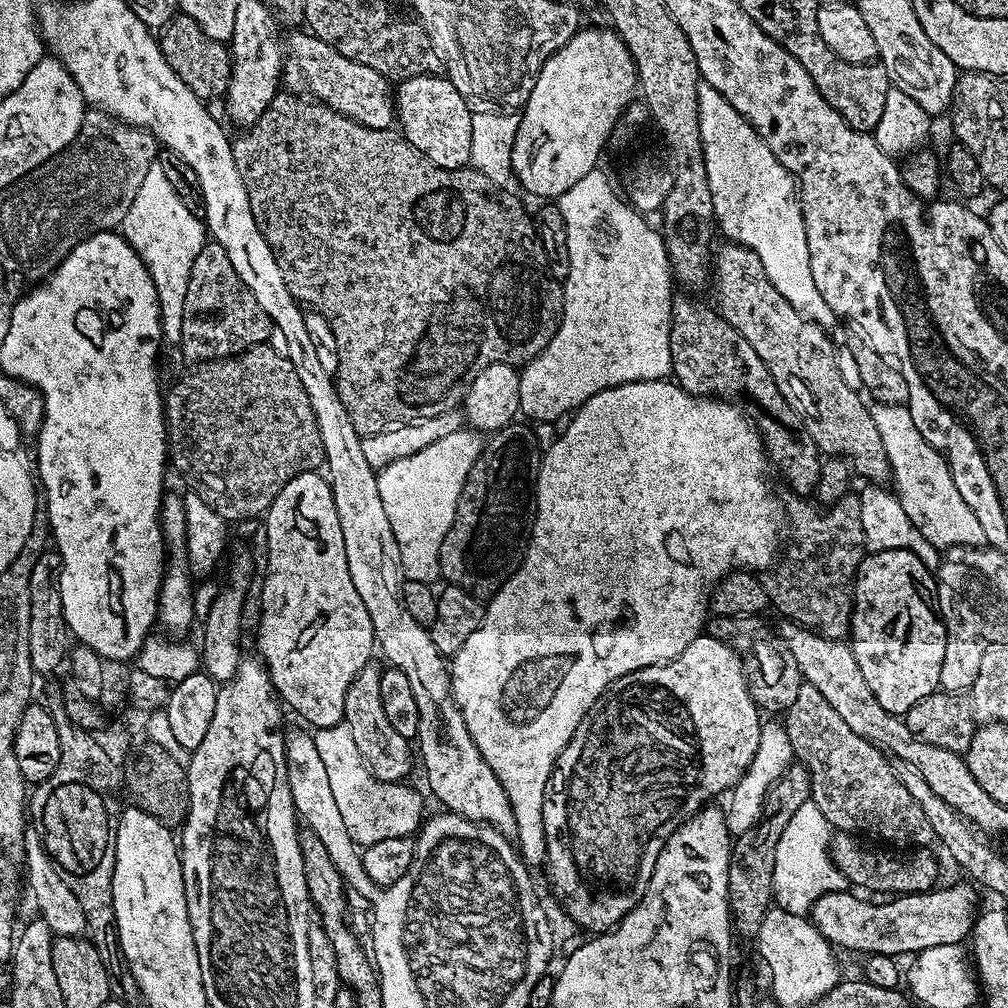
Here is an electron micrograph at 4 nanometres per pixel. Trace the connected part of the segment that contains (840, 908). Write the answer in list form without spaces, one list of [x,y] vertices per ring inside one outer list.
[[[963,883],[928,892],[903,893],[887,899],[888,902],[870,902],[850,890],[831,892],[816,900],[810,919],[833,947],[864,952],[868,956],[882,954],[900,958],[902,954],[914,956],[934,946],[961,945],[971,935],[978,912],[975,887]]]

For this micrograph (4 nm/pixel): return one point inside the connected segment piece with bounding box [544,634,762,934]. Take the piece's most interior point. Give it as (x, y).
(660, 743)

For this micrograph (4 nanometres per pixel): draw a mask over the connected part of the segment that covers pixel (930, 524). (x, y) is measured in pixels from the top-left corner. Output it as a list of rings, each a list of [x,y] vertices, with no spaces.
[[[875,403],[872,417],[887,452],[890,476],[893,476],[896,486],[895,493],[914,526],[932,545],[939,548],[979,543],[983,539],[981,522],[958,492],[947,457],[925,440],[914,424],[907,405]]]

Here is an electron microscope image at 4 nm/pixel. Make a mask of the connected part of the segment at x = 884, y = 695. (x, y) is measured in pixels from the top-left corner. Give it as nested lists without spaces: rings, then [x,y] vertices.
[[[886,549],[881,552],[868,552],[864,561],[860,563],[860,569],[856,571],[856,587],[852,601],[852,627],[850,629],[852,652],[856,656],[862,675],[866,677],[866,682],[870,682],[870,690],[874,690],[874,698],[880,703],[882,710],[890,710],[898,717],[903,717],[910,710],[910,706],[922,702],[922,698],[926,698],[930,693],[940,688],[942,658],[946,658],[946,626],[943,616],[934,607],[935,594],[936,578],[933,569],[928,568],[922,562],[922,558],[910,549]]]

